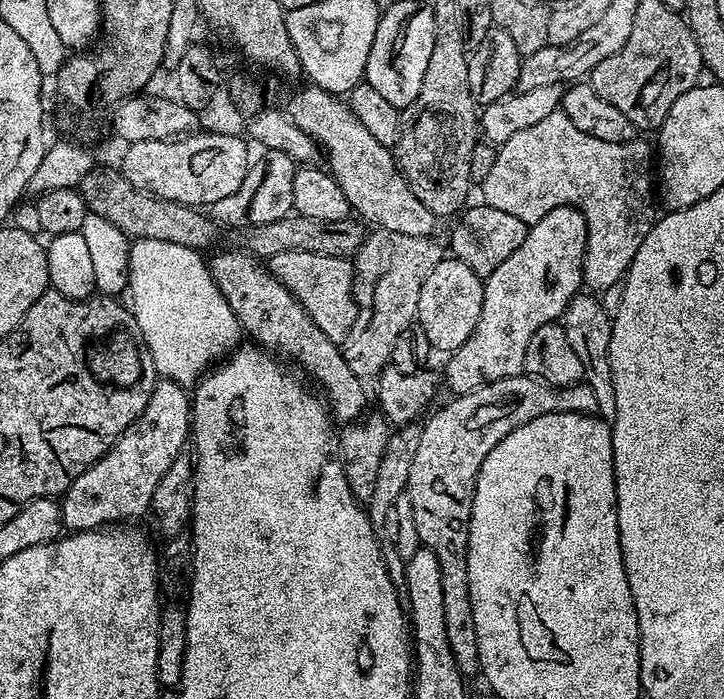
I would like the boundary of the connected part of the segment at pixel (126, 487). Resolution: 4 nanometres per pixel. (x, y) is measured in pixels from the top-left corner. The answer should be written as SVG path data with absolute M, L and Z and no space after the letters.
M157 379L154 390L150 394L150 402L146 402L146 410L135 422L114 442L114 446L94 466L90 466L65 490L60 509L64 515L64 528L72 532L91 532L105 526L120 526L125 522L136 522L140 515L147 513L152 507L154 490L158 482L162 482L162 474L170 470L170 466L185 451L190 440L192 426L192 406L186 388L173 380Z

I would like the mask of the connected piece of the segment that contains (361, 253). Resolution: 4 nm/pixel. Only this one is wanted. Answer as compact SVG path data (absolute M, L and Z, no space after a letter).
M372 230L364 237L364 245L357 250L354 257L354 268L364 280L380 280L380 297L372 304L372 313L368 316L368 321L364 324L364 333L353 335L346 344L346 355L350 370L361 378L375 378L389 367L394 350L394 342L398 342L398 334L402 330L413 327L418 310L418 294L422 290L422 282L426 282L430 270L438 266L440 260L445 259L446 248L436 241L436 238L423 236L414 238L410 234L394 234L383 230Z

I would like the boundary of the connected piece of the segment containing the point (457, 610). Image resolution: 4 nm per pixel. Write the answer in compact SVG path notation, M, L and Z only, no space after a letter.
M521 374L490 382L470 394L456 396L449 404L438 408L423 421L421 441L411 463L406 494L410 498L410 519L416 527L419 543L432 550L438 558L447 641L450 642L454 661L462 676L471 678L480 672L480 659L478 634L474 630L474 610L470 610L466 554L478 470L482 462L486 462L486 454L490 454L490 450L494 450L494 446L498 446L498 442L502 442L510 430L551 412L581 412L594 416L598 413L598 401L594 390L590 390L586 383L553 388L541 380Z

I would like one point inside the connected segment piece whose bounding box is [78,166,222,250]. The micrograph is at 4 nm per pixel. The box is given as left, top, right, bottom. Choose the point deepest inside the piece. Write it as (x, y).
(140, 215)

